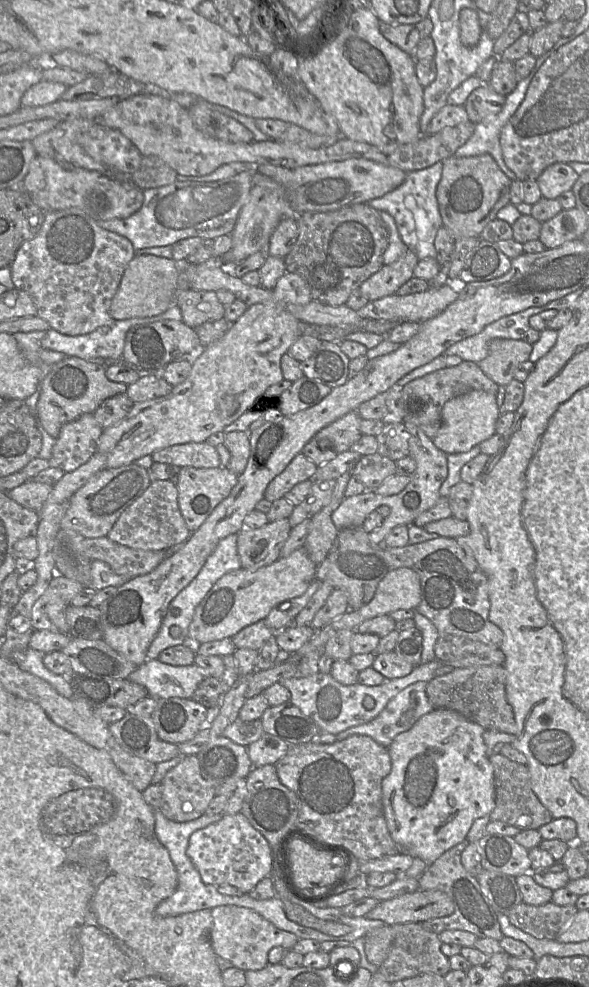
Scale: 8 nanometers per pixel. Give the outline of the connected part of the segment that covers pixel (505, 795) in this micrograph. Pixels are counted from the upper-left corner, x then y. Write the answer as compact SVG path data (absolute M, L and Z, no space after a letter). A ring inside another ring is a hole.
M500 753L489 757L494 770L495 807L489 817L492 821L501 821L520 830L538 830L553 820L551 813L541 803L532 790L530 772L527 765L514 762Z

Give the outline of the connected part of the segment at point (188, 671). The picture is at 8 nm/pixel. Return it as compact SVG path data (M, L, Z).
M147 659L128 679L144 686L148 695L160 700L192 698L196 688L209 674L195 664L172 666L157 659Z

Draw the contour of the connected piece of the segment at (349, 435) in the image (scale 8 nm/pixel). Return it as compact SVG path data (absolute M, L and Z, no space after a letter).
M349 412L330 425L321 429L316 435L315 440L318 447L324 450L331 449L337 454L350 450L362 433L360 422L362 418L355 412Z

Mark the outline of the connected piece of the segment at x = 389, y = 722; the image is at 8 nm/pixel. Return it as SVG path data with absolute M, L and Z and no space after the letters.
M419 681L407 686L374 719L335 734L336 741L353 735L366 735L387 748L393 738L409 730L421 716L435 709L427 698L426 685L426 682Z

